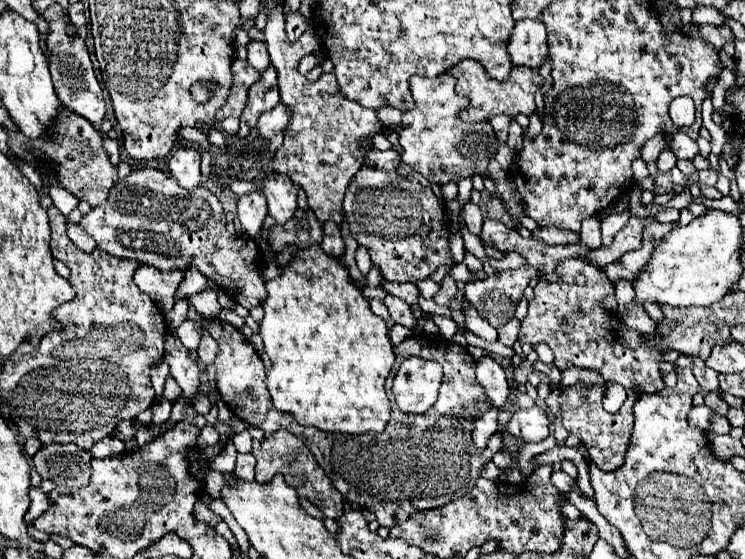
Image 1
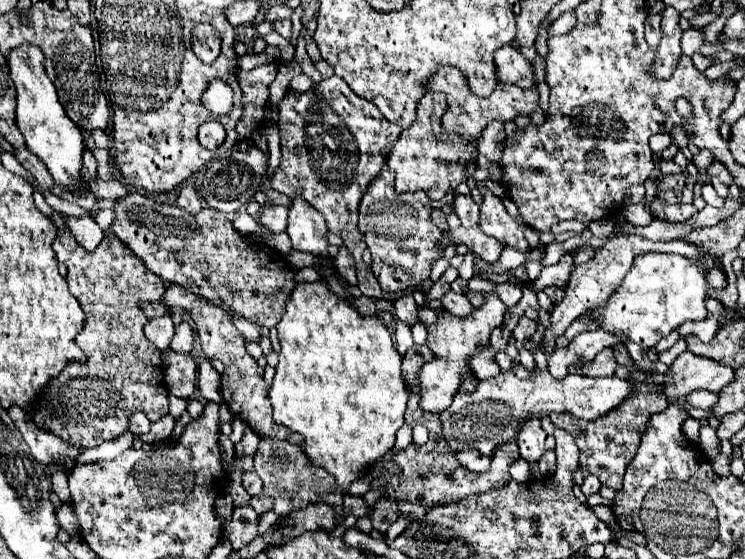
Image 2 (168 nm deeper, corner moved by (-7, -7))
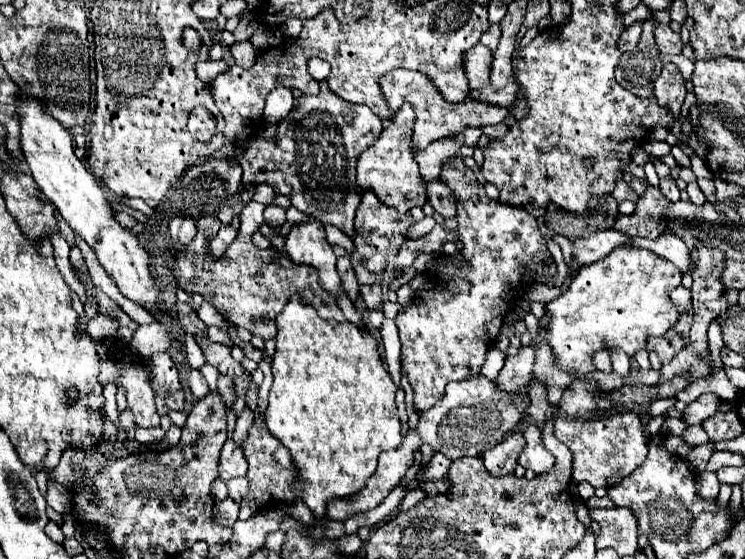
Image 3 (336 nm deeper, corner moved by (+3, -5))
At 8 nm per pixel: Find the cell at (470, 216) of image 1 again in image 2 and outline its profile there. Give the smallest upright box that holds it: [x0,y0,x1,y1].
[452,194,480,228]

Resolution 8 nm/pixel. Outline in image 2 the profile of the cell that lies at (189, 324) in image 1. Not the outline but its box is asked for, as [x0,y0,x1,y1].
[198,358,222,402]

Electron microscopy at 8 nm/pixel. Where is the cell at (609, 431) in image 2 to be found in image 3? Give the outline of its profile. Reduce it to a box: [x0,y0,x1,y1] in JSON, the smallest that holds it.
[554,410,646,488]

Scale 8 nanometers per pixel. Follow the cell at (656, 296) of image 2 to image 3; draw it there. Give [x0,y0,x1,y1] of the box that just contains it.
[550,246,682,418]

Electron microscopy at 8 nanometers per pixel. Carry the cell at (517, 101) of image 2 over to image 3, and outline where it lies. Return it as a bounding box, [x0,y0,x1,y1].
[382,70,510,150]

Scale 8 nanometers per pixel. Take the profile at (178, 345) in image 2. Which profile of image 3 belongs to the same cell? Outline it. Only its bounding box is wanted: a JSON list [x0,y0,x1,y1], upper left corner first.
[130,322,172,358]

